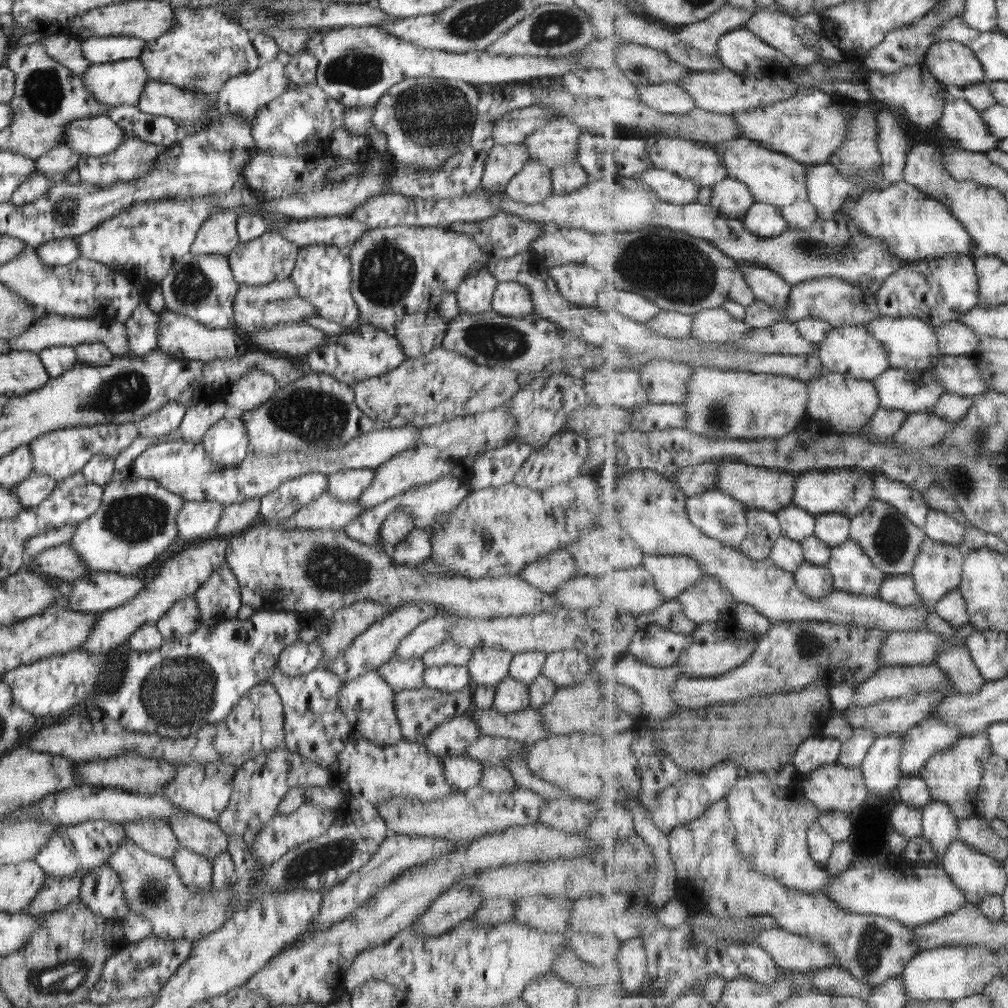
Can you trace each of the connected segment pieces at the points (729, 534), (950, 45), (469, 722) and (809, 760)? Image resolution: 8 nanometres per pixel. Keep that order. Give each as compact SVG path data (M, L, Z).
M722 489L709 490L704 494L689 497L689 511L692 522L706 535L724 541L726 546L740 549L742 543L751 535L749 511L751 507L733 494L725 493Z
M946 41L932 46L926 62L936 76L948 86L970 86L990 81L984 61L970 46L959 41Z
M468 715L446 720L432 730L422 746L430 754L444 757L461 757L466 749L481 736L478 724Z
M827 735L809 739L795 757L798 773L814 773L822 766L839 763L844 744L842 739Z

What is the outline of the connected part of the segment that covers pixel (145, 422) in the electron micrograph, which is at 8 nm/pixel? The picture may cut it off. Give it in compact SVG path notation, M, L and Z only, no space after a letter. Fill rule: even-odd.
M168 402L159 410L137 421L137 429L142 437L170 434L178 430L184 418L186 407L179 402Z

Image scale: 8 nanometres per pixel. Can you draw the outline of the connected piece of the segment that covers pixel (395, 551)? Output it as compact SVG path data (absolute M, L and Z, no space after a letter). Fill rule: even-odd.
M449 513L437 516L436 522L428 526L428 528L422 528L420 530L415 527L412 532L409 532L402 542L395 544L390 548L391 559L394 564L410 564L419 565L426 559L431 558L433 552L432 546L432 531L449 518Z

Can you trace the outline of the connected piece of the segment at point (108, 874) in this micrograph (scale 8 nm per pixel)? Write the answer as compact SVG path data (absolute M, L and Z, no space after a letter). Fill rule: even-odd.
M108 865L82 876L80 900L93 912L104 918L122 920L131 913L118 874Z

